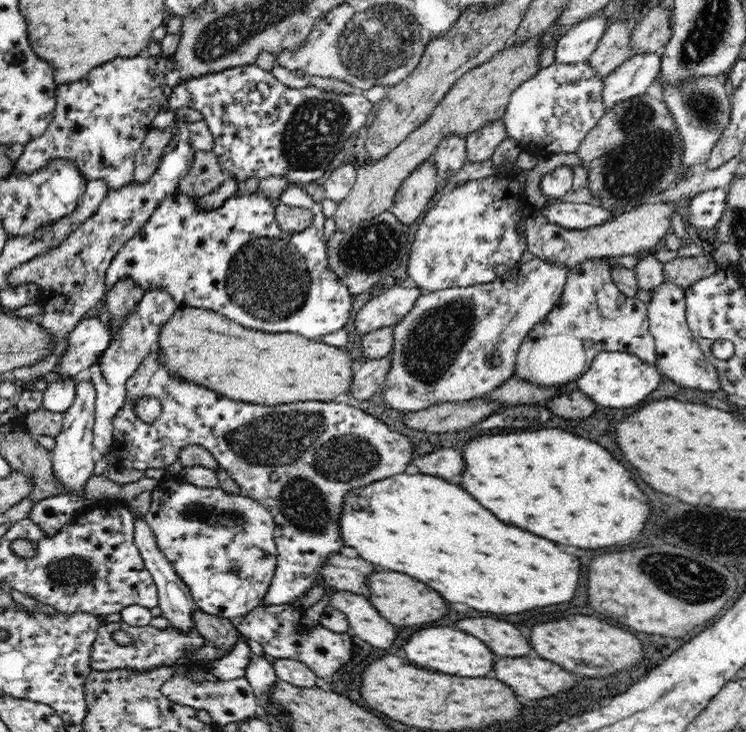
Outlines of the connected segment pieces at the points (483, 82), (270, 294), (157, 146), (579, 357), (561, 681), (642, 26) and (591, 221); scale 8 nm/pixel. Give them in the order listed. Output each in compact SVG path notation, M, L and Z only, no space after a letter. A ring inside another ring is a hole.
M534 37L525 43L505 47L488 62L466 71L452 85L446 96L434 106L430 116L414 128L401 144L381 160L357 169L356 182L350 194L338 204L335 214L337 228L346 230L356 223L374 219L382 212L389 211L404 180L422 164L432 160L434 150L446 137L458 136L466 139L472 132L478 132L478 129L500 121L512 93L526 80L538 74L539 62L540 47L538 37Z
M290 185L281 192L278 201L259 189L253 194L235 195L216 209L202 209L198 201L184 192L166 196L146 224L112 259L106 272L106 286L120 280L136 281L146 290L163 288L174 298L178 307L194 307L223 314L246 328L272 333L294 333L315 340L317 337L343 328L350 318L354 295L330 271L326 256L323 205L316 203L306 190ZM294 202L314 213L313 223L302 232L284 232L277 221L278 203Z
M171 126L161 132L160 129L150 129L146 140L135 156L135 170L133 173L134 184L146 184L157 172L162 160L162 155L170 143L173 132Z
M591 258L584 261L578 268L569 270L564 292L558 304L549 312L544 323L534 327L522 342L517 354L515 376L529 380L538 386L546 388L558 387L561 384L574 382L582 376L588 368L594 356L601 352L629 352L638 355L642 361L657 365L657 352L655 340L649 331L647 305L635 297L622 294L612 281L611 273L614 268L604 259Z
M528 656L498 658L494 662L494 678L528 700L540 700L578 686L576 676L568 674L558 664Z
M656 6L636 23L630 32L630 57L644 53L661 53L670 40L670 8Z
M556 202L539 209L546 220L562 228L582 230L604 224L612 219L610 211L592 204Z

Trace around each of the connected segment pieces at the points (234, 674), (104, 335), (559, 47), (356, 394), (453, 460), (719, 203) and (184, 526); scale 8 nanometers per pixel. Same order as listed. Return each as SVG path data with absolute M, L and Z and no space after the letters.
M237 642L234 649L220 660L210 663L209 672L218 679L218 682L230 682L245 677L246 666L250 664L253 653L243 642Z
M99 316L80 320L68 333L67 349L59 358L56 370L73 377L89 368L108 348L112 336L110 320L104 322Z
M601 12L576 23L556 42L554 63L584 63L594 52L607 27L606 16L603 16Z
M388 356L378 360L363 360L360 369L353 374L352 384L345 394L356 400L368 400L384 382L384 376L388 370L390 370L390 357Z
M440 448L434 450L434 452L413 456L408 464L416 466L420 473L440 476L440 478L446 478L446 480L458 476L464 468L460 452L454 450L454 448Z
M714 188L698 194L689 202L682 217L696 228L712 228L723 217L728 188Z
M167 475L165 478L160 480L158 486L156 486L154 490L151 490L151 493L151 504L145 515L145 519L150 525L150 528L153 528L153 533L160 550L172 563L178 576L180 576L180 578L185 582L185 585L188 586L190 594L194 599L195 606L200 609L200 611L206 612L207 614L237 621L260 605L262 598L264 598L264 595L268 592L277 567L278 549L275 543L274 534L276 528L271 510L244 493L234 494L233 492L226 492L224 488L220 488L219 486L216 486L216 488L200 488L199 486L194 486L194 484L190 484L189 482L184 481L181 477L174 475Z

